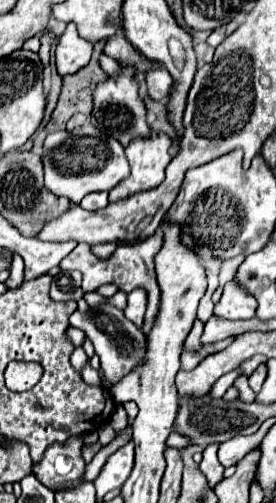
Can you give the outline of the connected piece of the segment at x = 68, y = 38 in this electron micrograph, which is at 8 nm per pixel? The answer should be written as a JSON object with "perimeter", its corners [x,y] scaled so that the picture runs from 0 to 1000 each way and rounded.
{"perimeter":[[[250,46],[228,70],[214,74],[214,85],[199,97],[207,145],[214,149],[279,145],[322,125],[330,105],[337,105],[337,89],[279,66],[279,54],[264,46]]]}

